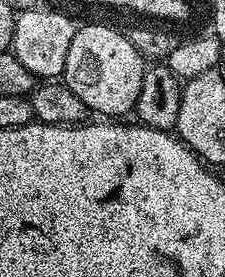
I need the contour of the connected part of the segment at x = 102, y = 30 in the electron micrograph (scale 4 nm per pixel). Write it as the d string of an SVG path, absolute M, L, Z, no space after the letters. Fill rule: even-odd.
M86 22L74 29L61 79L91 113L99 112L102 118L126 118L140 98L140 82L144 82L147 67L147 61L120 30Z

